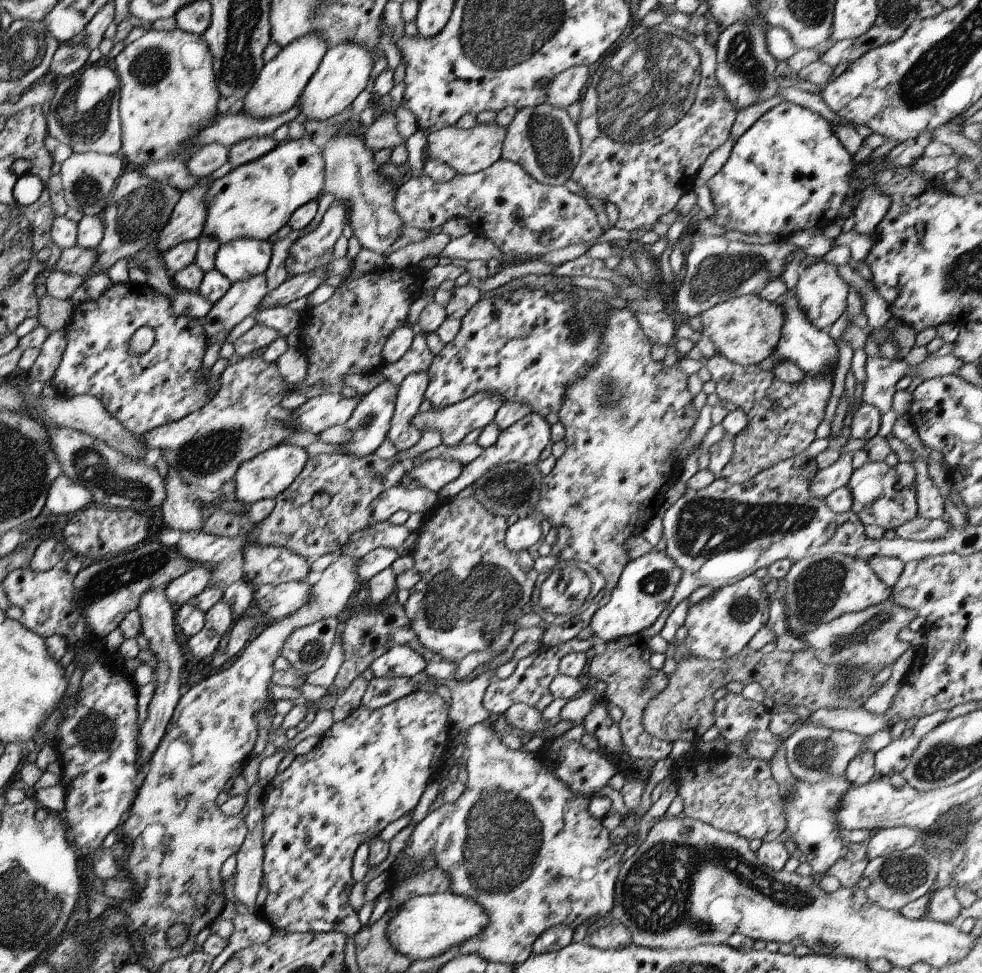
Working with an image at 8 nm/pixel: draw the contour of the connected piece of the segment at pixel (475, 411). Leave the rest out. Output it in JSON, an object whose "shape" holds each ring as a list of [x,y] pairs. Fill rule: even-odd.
{"shape":[[[477,392],[473,396],[469,396],[467,400],[461,400],[453,406],[445,406],[445,408],[431,408],[423,414],[415,414],[411,418],[411,424],[415,430],[419,430],[421,434],[423,432],[439,432],[441,438],[443,438],[443,444],[453,448],[453,446],[459,446],[463,442],[463,438],[473,432],[473,430],[483,430],[487,424],[495,422],[495,414],[497,410],[505,404],[503,396],[499,396],[497,392]]]}

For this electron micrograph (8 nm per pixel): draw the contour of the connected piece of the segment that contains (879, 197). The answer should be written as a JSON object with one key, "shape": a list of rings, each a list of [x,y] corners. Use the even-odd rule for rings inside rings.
{"shape":[[[869,184],[859,192],[859,202],[853,208],[853,232],[871,234],[875,232],[881,218],[887,214],[889,198],[881,194],[875,184]]]}

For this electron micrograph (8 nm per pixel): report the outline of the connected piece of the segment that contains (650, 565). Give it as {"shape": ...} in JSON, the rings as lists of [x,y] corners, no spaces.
{"shape":[[[651,550],[649,554],[631,560],[623,568],[615,588],[609,592],[607,602],[593,614],[589,624],[593,636],[601,638],[607,644],[625,636],[639,634],[641,630],[649,628],[659,618],[659,614],[665,612],[667,604],[673,598],[679,578],[681,578],[681,570],[673,564],[673,560],[665,552]]]}

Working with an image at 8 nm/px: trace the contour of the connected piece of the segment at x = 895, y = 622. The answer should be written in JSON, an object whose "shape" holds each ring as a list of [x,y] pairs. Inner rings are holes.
{"shape":[[[889,596],[887,602],[871,606],[867,610],[861,610],[857,614],[843,614],[837,620],[829,624],[819,624],[813,628],[803,642],[813,648],[815,658],[821,664],[829,666],[859,666],[873,674],[879,674],[887,664],[895,662],[907,648],[909,642],[897,640],[897,634],[901,628],[905,628],[917,614],[913,610],[907,610],[893,602],[893,596]]]}

